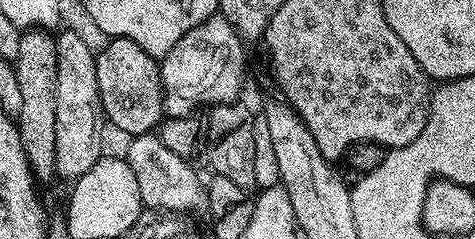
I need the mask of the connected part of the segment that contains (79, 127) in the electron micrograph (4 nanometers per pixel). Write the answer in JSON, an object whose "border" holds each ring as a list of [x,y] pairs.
{"border":[[[64,30],[56,35],[55,44],[55,164],[60,177],[76,180],[103,156],[103,115],[94,47],[89,47],[88,40],[79,31]]]}

